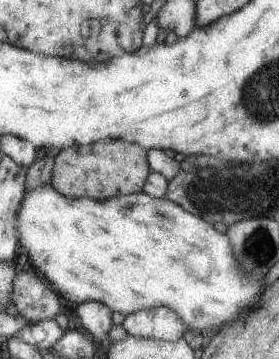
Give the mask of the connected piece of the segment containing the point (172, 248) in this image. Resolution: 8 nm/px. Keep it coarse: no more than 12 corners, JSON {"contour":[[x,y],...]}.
{"contour":[[26,191],[28,257],[65,300],[188,328],[263,279],[224,234],[141,192]]}

